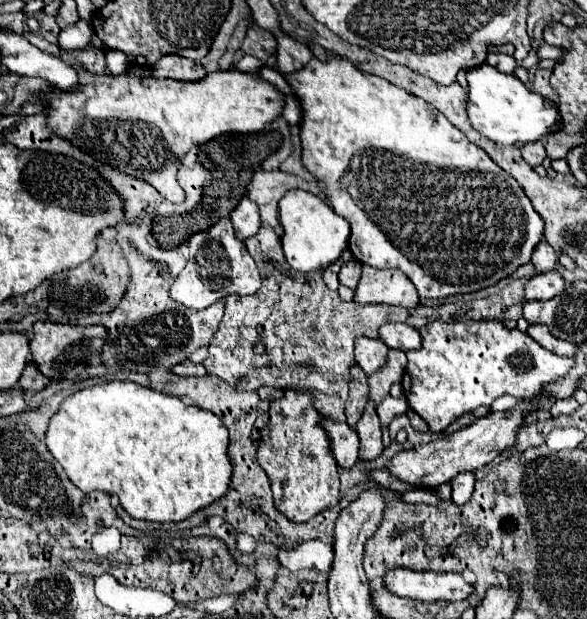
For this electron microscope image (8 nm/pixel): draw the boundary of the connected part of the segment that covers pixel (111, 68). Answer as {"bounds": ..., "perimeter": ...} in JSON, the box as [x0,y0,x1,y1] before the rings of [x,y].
{"bounds":[105,49,129,75],"perimeter":[[[109,49],[105,53],[105,67],[107,67],[107,73],[111,73],[111,75],[123,75],[129,69],[129,61],[127,61],[125,53]]]}

